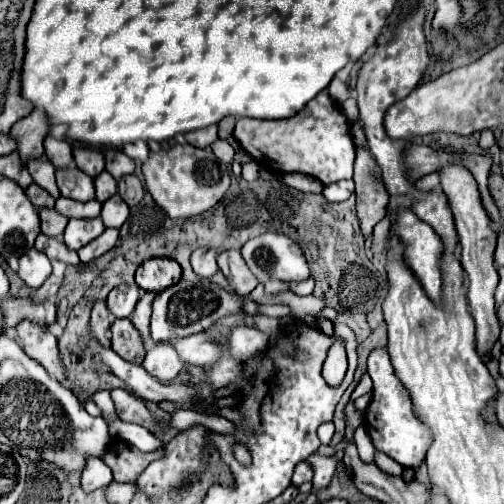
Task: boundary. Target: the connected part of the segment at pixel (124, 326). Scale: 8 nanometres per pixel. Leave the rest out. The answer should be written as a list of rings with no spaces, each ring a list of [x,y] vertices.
[[[115,319],[111,325],[111,349],[123,357],[125,361],[135,361],[139,355],[139,363],[145,357],[145,347],[141,343],[139,331],[129,323],[129,319]]]

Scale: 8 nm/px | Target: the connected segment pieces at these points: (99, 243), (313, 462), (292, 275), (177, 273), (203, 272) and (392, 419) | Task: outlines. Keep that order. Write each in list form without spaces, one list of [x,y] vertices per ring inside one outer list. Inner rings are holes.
[[[105,229],[103,235],[99,235],[97,239],[93,239],[91,243],[87,243],[85,247],[81,247],[77,251],[81,261],[89,263],[89,261],[101,257],[103,253],[107,253],[109,249],[113,249],[113,245],[117,243],[117,237],[119,237],[119,229]]]
[[[338,451],[334,457],[323,457],[323,455],[311,455],[307,459],[307,463],[313,469],[313,487],[319,491],[323,487],[327,487],[335,475],[337,463],[342,461],[344,456],[343,451]]]
[[[263,233],[241,247],[245,263],[259,283],[267,279],[303,281],[309,277],[307,261],[301,247],[281,233]]]
[[[155,257],[145,261],[135,275],[135,281],[145,291],[163,291],[167,285],[177,283],[181,277],[181,265],[169,257]]]
[[[197,249],[191,255],[191,267],[199,277],[213,277],[219,271],[217,253],[213,249]]]
[[[375,349],[369,355],[367,365],[369,365],[367,371],[373,379],[373,401],[369,403],[369,409],[365,413],[365,429],[367,429],[375,449],[387,453],[389,457],[393,457],[403,467],[413,467],[415,469],[425,459],[427,447],[431,445],[431,433],[415,417],[409,391],[399,383],[397,375],[393,371],[387,349]]]

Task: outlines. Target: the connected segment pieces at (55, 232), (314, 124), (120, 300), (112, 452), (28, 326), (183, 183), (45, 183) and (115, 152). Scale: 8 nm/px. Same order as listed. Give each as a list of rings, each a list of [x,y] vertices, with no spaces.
[[[43,207],[43,209],[39,209],[39,215],[41,215],[41,233],[51,235],[51,237],[59,237],[65,231],[65,225],[69,221],[57,209]]]
[[[323,89],[303,111],[289,119],[261,121],[261,119],[237,119],[233,137],[239,145],[251,153],[251,157],[275,171],[275,173],[303,173],[319,179],[323,185],[341,179],[353,179],[355,145],[349,133],[349,121],[341,107],[331,101],[327,89]]]
[[[119,285],[107,295],[107,307],[115,317],[129,317],[139,301],[141,289],[137,285]]]
[[[113,437],[105,449],[105,453],[101,455],[103,463],[111,467],[113,477],[117,483],[131,483],[137,487],[137,479],[139,475],[145,471],[145,467],[151,461],[157,461],[163,457],[163,449],[151,451],[151,453],[143,453],[137,447],[133,447],[131,443],[121,441],[119,437]]]
[[[23,319],[15,327],[15,331],[17,331],[17,341],[23,347],[23,351],[31,359],[41,363],[51,377],[61,379],[61,383],[63,383],[65,371],[63,371],[63,363],[59,359],[57,337],[49,331],[49,327],[43,327],[39,323],[31,323],[29,319]]]
[[[189,143],[173,145],[165,151],[151,153],[149,159],[143,163],[143,175],[151,197],[171,219],[187,219],[205,213],[229,189],[227,167],[213,155],[209,147],[197,149]]]
[[[39,157],[39,159],[27,159],[27,169],[33,175],[33,181],[39,183],[45,191],[49,191],[51,195],[59,197],[59,189],[55,185],[55,165],[47,159],[47,157]]]
[[[111,147],[105,151],[105,163],[107,163],[105,169],[115,179],[121,179],[123,175],[129,175],[135,171],[135,161],[131,157],[127,157],[119,147]]]

